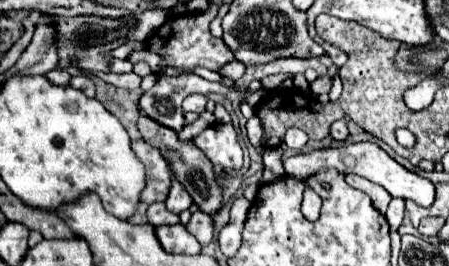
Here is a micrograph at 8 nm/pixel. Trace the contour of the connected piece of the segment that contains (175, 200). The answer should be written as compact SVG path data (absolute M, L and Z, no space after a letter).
M173 178L171 192L169 192L167 200L165 200L165 206L169 206L169 212L173 212L173 214L181 214L181 212L187 210L191 204L193 204L191 196L189 196L189 194L183 190L183 186Z

